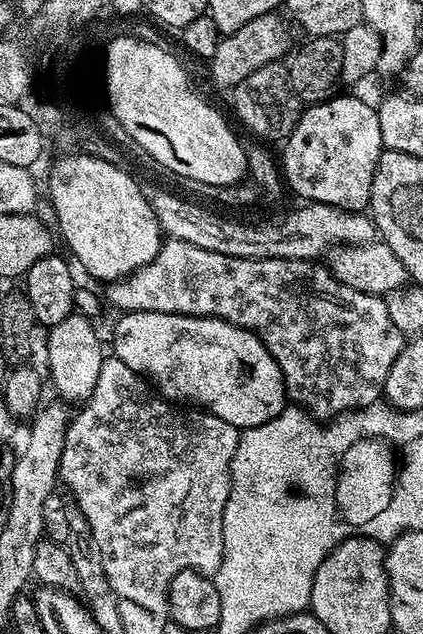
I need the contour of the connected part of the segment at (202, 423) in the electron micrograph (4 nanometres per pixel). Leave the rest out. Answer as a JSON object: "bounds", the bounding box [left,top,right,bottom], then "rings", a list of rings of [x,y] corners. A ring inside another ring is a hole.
{"bounds":[60,357,240,613],"rings":[[[113,357],[103,358],[102,368],[96,379],[95,388],[91,395],[81,404],[82,412],[75,414],[70,420],[70,426],[66,428],[66,440],[64,441],[64,453],[62,454],[62,466],[60,479],[71,491],[73,502],[77,503],[80,513],[87,518],[88,525],[95,535],[96,543],[103,553],[104,571],[108,581],[119,599],[128,598],[148,612],[155,613],[167,610],[166,594],[170,588],[172,577],[186,569],[201,571],[203,575],[215,576],[222,564],[222,518],[226,502],[230,496],[230,466],[236,453],[236,445],[240,434],[239,428],[228,425],[228,421],[220,421],[220,417],[211,415],[201,409],[190,409],[181,415],[173,411],[171,404],[141,375],[137,375],[124,361]]]}

